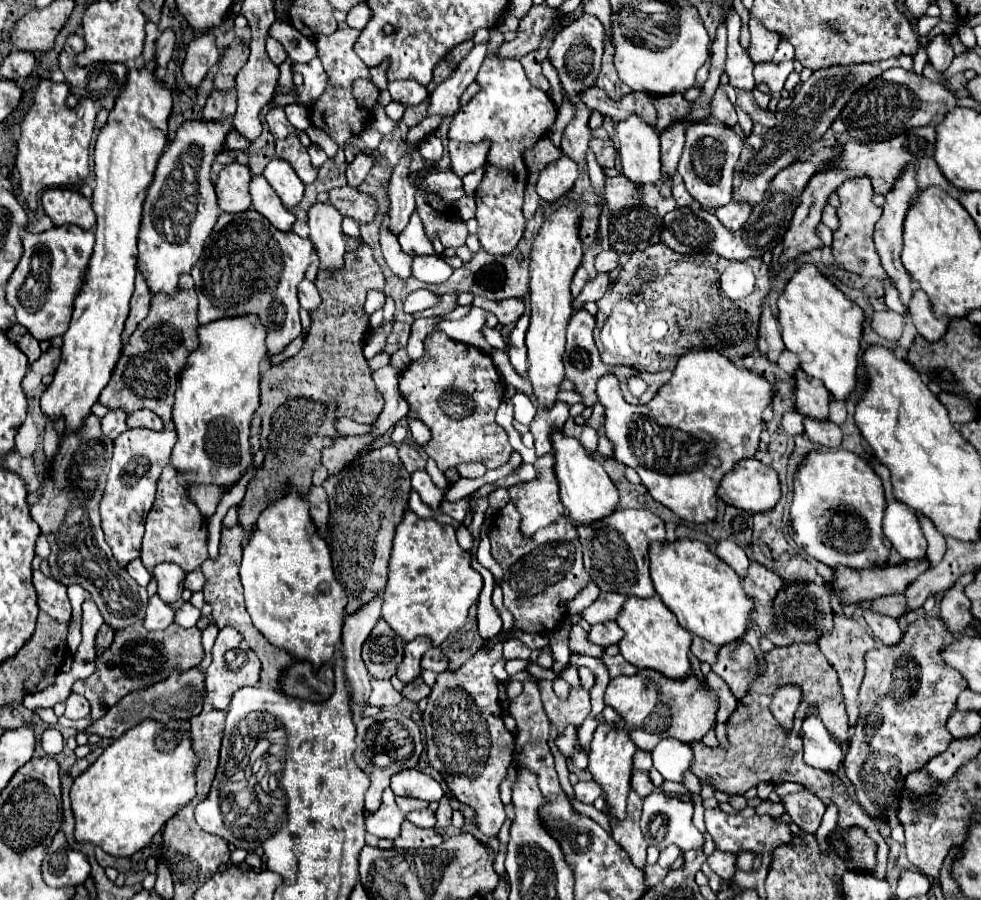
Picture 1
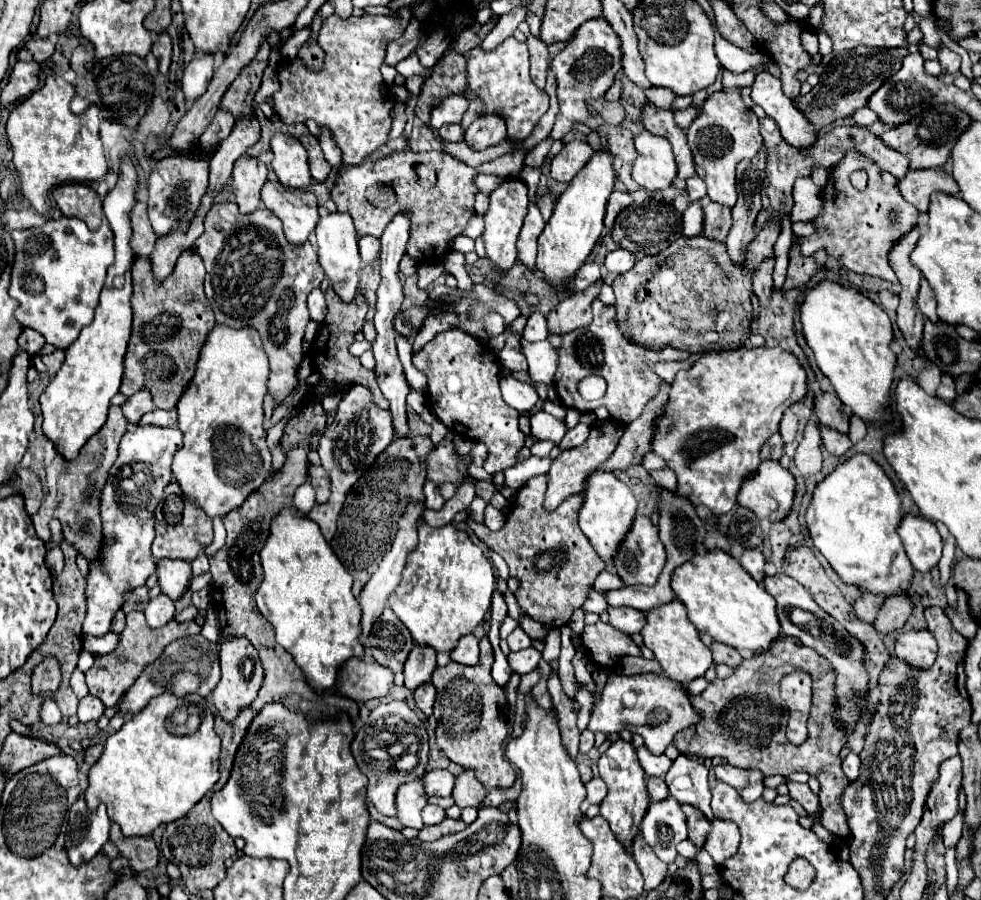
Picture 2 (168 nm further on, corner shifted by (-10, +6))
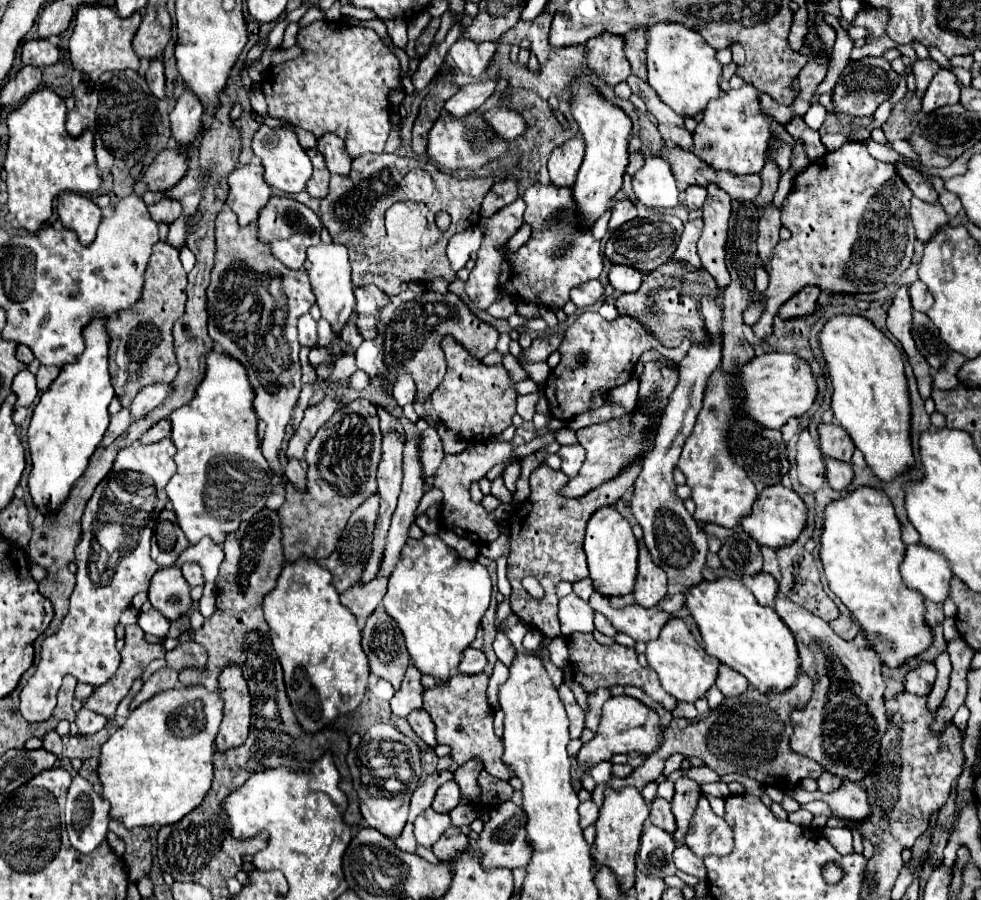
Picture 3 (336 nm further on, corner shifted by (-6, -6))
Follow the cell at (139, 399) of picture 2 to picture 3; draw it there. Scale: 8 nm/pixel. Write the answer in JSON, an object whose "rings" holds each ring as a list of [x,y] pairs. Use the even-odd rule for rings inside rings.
{"rings":[[[152,384],[148,388],[142,388],[130,406],[132,420],[144,418],[150,410],[154,410],[164,400],[164,396],[168,396],[168,392],[170,392],[170,384]]]}

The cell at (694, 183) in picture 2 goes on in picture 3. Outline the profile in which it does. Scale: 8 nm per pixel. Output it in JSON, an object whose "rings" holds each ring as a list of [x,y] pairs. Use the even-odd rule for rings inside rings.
{"rings":[[[688,186],[684,190],[684,206],[688,210],[700,210],[706,200],[706,188],[704,186]]]}

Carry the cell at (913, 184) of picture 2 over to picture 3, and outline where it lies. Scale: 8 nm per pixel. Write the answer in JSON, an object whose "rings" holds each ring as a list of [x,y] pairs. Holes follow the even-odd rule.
{"rings":[[[912,198],[910,216],[912,216],[912,224],[916,228],[916,236],[922,242],[930,240],[930,236],[948,222],[948,214],[944,212],[940,202],[924,202],[918,198]]]}

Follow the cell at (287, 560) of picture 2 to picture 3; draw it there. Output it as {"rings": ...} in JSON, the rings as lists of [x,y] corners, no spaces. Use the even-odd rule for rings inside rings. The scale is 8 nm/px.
{"rings":[[[300,556],[300,560],[296,562],[284,562],[276,586],[264,596],[262,606],[264,618],[270,626],[270,640],[274,652],[278,654],[284,670],[286,692],[298,720],[302,722],[302,728],[306,732],[316,732],[340,714],[352,712],[362,702],[370,670],[368,658],[360,646],[360,628],[354,614],[346,606],[342,606],[340,594],[332,586],[332,574],[308,556]]]}

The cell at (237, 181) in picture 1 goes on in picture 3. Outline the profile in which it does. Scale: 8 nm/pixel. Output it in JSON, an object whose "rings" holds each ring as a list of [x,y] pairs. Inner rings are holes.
{"rings":[[[248,164],[236,168],[228,176],[230,194],[226,204],[236,212],[240,226],[248,226],[250,222],[256,222],[258,210],[264,208],[264,204],[272,194],[272,188],[264,182],[262,174],[264,174],[262,166]]]}

